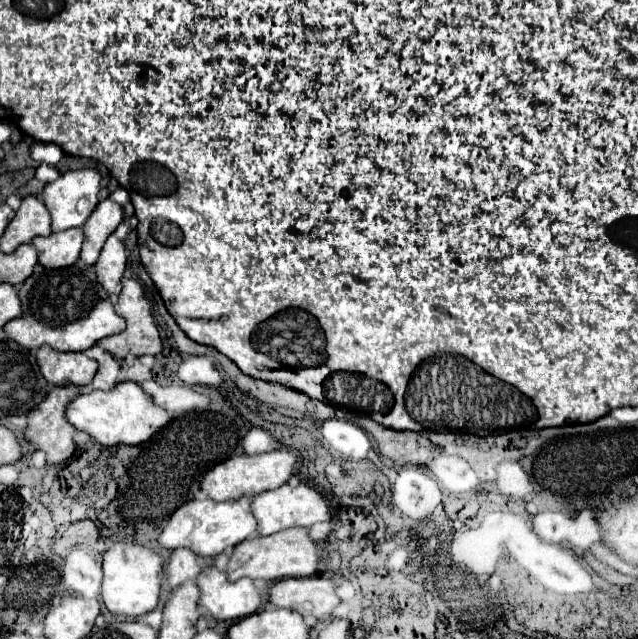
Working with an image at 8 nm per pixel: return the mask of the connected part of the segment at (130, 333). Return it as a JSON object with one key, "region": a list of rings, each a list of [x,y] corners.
{"region":[[[123,278],[123,290],[119,294],[119,300],[115,304],[115,312],[119,312],[119,316],[123,316],[127,320],[127,328],[115,336],[107,336],[103,340],[99,340],[97,344],[103,346],[107,352],[111,352],[117,358],[123,358],[125,354],[135,354],[135,356],[143,356],[143,354],[159,354],[163,350],[155,320],[151,316],[151,306],[143,294],[143,288],[137,280],[133,278]]]}

